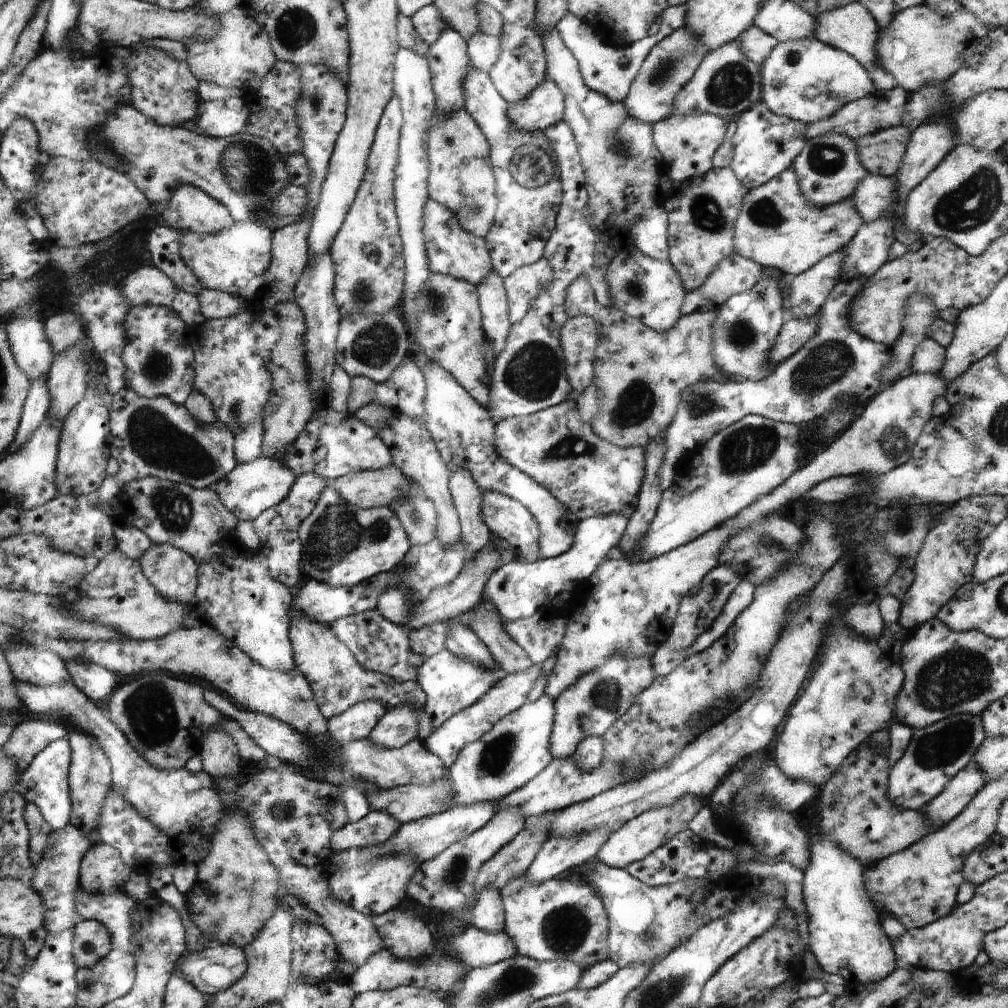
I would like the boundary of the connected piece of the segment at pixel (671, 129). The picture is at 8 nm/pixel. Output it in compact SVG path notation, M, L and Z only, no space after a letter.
M674 113L654 125L653 141L670 166L672 181L678 184L706 175L712 167L712 158L726 136L726 119L711 113L678 115Z

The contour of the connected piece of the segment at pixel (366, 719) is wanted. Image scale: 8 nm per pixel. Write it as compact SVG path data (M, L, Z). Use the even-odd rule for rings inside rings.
M359 702L328 721L329 735L338 744L358 742L372 734L387 709L381 702Z

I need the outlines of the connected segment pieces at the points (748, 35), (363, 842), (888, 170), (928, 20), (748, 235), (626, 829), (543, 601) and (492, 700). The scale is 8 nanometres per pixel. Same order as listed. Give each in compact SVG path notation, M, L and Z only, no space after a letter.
M754 24L746 32L742 32L737 39L737 44L742 54L754 65L760 67L779 42Z
M370 810L364 819L348 822L333 834L334 852L344 852L362 846L374 846L390 840L401 824L384 811Z
M899 125L856 138L854 144L858 160L868 173L892 177L900 172L911 139L910 129Z
M924 3L912 8L898 9L892 21L886 27L879 28L879 66L897 80L897 87L901 86L910 93L918 92L926 86L938 86L952 78L961 68L963 59L960 58L960 54L962 51L981 36L987 37L990 31L992 31L992 25L978 20L978 16L974 16L972 12L962 8L954 16L940 16Z
M786 168L769 180L766 184L749 190L740 210L738 222L736 222L736 234L734 234L734 252L740 256L754 260L766 268L776 268L784 275L791 278L801 275L814 264L820 262L825 256L832 255L833 252L842 251L853 236L857 234L859 228L865 224L862 216L855 212L852 200L831 204L830 206L814 206L804 198L796 172L792 168Z
M685 795L673 806L651 809L638 817L631 819L624 826L618 826L607 844L598 852L597 860L610 867L626 869L631 863L636 863L648 857L658 848L664 847L675 835L686 831L690 820L694 819L698 810L703 808L706 801L702 798Z
M615 513L578 521L572 547L567 552L531 563L520 561L517 557L504 563L486 582L484 594L490 598L502 620L529 619L540 608L553 604L559 595L571 593L585 583L619 544L628 523L628 517Z
M532 664L526 671L508 673L487 695L482 696L482 699L473 705L474 708L466 708L460 714L448 718L442 726L428 736L424 742L425 746L444 762L446 768L452 767L452 764L455 764L458 756L460 756L462 748L466 748L467 745L481 739L500 720L524 706L528 700L528 694L533 690L534 682L540 674L541 666Z

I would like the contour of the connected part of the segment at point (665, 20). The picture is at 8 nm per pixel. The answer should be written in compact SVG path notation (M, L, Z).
M687 4L676 7L667 7L665 12L662 12L660 20L660 30L654 36L648 36L641 39L638 43L630 44L629 46L613 47L608 46L605 42L595 35L593 28L586 25L580 18L567 14L556 27L557 34L562 40L565 48L570 50L572 56L577 61L580 75L582 76L585 86L593 92L598 92L609 102L622 103L629 94L630 86L634 83L634 78L646 59L646 56L652 51L652 48L685 26L685 13L687 12Z

